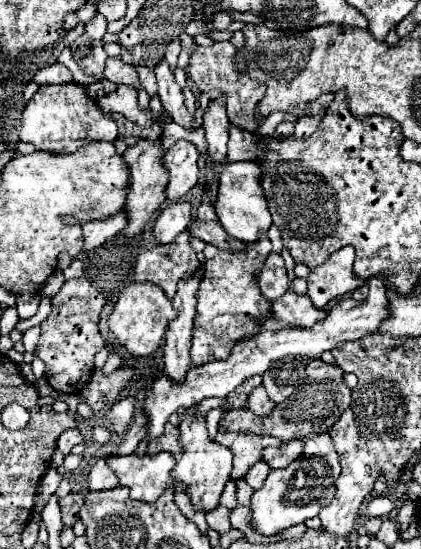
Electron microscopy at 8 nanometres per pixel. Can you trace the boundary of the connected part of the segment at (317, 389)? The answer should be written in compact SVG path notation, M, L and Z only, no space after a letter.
M311 360L305 366L305 382L293 396L281 404L277 404L271 414L257 416L249 412L249 408L233 408L227 410L219 422L219 430L231 430L231 432L253 432L253 434L269 434L283 442L313 436L329 430L341 416L341 412L351 404L351 390L345 386L343 370L337 364L325 364L323 360Z

